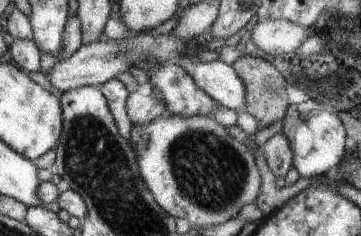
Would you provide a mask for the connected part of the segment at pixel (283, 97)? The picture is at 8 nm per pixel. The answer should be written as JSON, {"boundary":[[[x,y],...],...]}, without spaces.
{"boundary":[[[242,55],[232,63],[232,66],[236,73],[239,73],[240,79],[247,89],[245,110],[256,119],[258,129],[262,130],[278,120],[282,121],[289,107],[288,95],[286,94],[287,81],[272,62],[266,58]]]}

